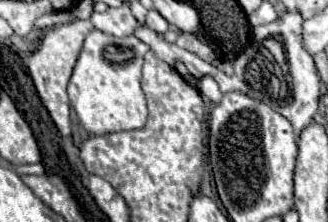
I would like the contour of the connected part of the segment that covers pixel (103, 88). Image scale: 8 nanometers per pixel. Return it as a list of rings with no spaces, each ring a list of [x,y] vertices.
[[[91,30],[85,36],[83,52],[73,68],[67,92],[81,126],[89,134],[107,134],[145,126],[147,106],[141,90],[141,66],[147,50],[149,46],[135,36],[115,38],[101,30]]]

